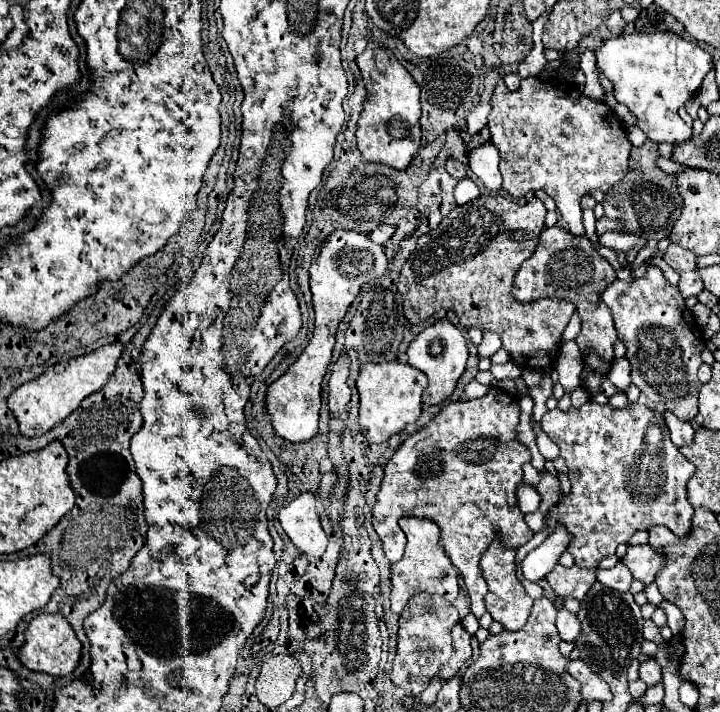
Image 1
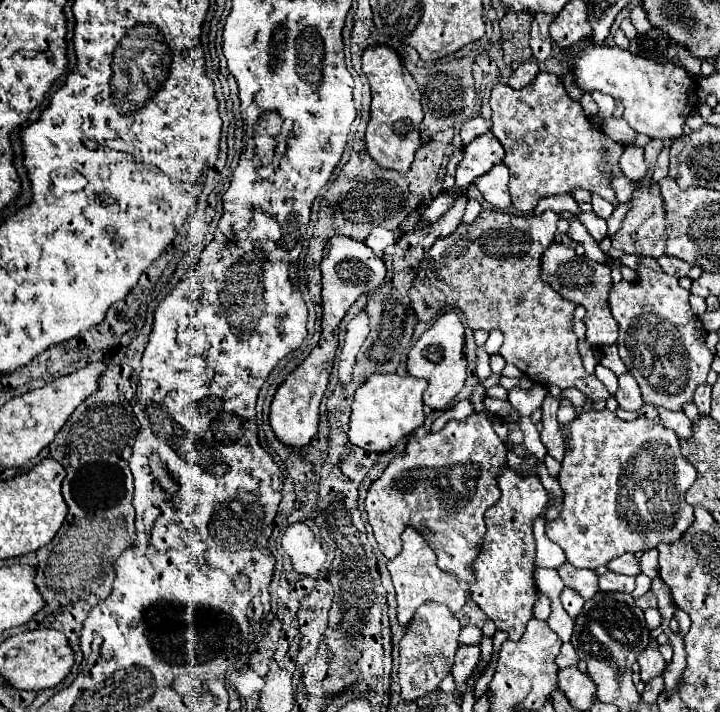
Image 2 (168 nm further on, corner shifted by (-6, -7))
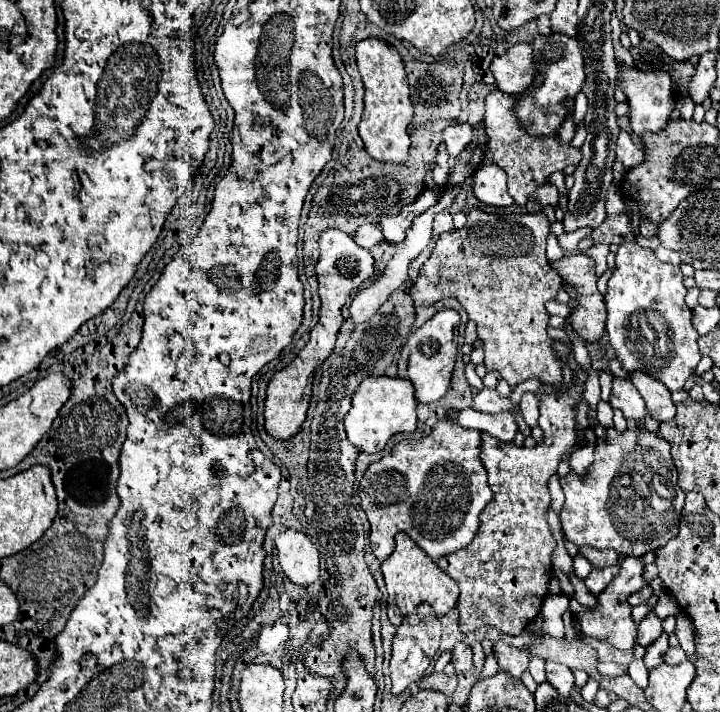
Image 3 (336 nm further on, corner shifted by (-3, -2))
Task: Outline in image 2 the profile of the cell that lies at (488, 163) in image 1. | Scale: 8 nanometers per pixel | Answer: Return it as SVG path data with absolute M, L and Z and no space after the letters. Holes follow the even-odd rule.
M501 162L497 166L493 166L485 176L481 176L481 180L477 180L477 190L481 192L481 196L497 210L505 210L511 206L511 196L509 196L509 170L507 166Z

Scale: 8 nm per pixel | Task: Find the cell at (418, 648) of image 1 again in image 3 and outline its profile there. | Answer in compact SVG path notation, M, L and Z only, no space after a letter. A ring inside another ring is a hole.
M420 603L412 613L412 623L402 623L394 635L392 659L390 659L390 677L394 695L402 693L410 683L418 683L424 677L426 669L440 651L440 637L442 637L440 617L434 615L434 609L428 603L426 605Z

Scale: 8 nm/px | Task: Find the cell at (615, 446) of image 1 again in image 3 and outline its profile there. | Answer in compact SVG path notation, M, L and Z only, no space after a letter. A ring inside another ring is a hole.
M614 427L606 429L606 437L596 439L594 443L594 463L586 469L584 475L570 471L560 479L562 491L566 495L564 507L560 511L560 521L564 535L578 549L614 549L620 555L640 557L648 551L654 551L666 545L674 535L678 535L678 523L684 507L684 491L678 487L678 471L670 457L670 443L662 439L656 431L644 427L630 427L626 431L616 431Z

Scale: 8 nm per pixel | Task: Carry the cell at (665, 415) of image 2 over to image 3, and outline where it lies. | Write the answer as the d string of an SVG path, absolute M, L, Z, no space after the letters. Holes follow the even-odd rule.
M634 373L632 377L632 383L636 385L636 389L640 391L640 395L644 397L646 401L646 409L648 413L658 421L670 421L674 419L676 415L676 405L672 403L672 397L670 397L670 391L658 383L654 377L646 375L646 373Z

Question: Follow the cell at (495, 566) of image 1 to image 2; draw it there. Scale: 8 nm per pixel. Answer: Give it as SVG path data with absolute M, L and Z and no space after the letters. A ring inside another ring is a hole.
M505 466L497 476L497 486L501 498L495 506L485 512L487 532L481 544L481 552L475 558L473 574L475 582L467 588L473 602L495 622L497 630L509 634L509 640L521 640L527 622L533 618L533 606L537 600L535 586L535 538L533 538L533 520L539 518L549 502L545 488L541 486L537 472L521 474ZM493 588L497 588L493 592Z

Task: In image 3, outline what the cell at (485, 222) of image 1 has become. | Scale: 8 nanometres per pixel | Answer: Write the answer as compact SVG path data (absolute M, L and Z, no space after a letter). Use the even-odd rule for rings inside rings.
M472 209L472 211L468 213L466 227L454 229L454 231L450 231L450 233L444 233L444 235L436 241L436 247L434 247L430 259L422 265L422 269L420 269L420 273L418 273L418 279L416 279L416 283L412 285L412 291L410 291L414 303L416 303L416 305L422 305L422 307L424 307L424 305L432 305L432 303L436 303L436 301L440 301L440 299L444 299L444 297L456 297L456 299L462 303L462 307L466 309L468 319L472 319L472 321L478 325L478 337L484 341L484 353L486 353L484 365L486 365L486 369L488 369L488 371L498 371L512 387L516 387L518 383L522 383L522 381L526 381L526 379L538 379L538 381L542 381L544 385L560 387L560 385L562 385L562 379L564 379L564 377L562 377L562 361L558 359L558 355L556 355L554 349L552 349L554 337L548 335L550 313L548 313L546 307L544 307L544 303L556 299L556 293L560 291L560 275L556 275L556 271L550 267L550 263L548 263L548 259L546 259L546 237L548 237L548 233L550 233L550 223L548 223L548 217L546 217L544 211L524 213L524 215L522 215L522 213L504 213L504 215L498 215L498 213L484 213L482 209Z

